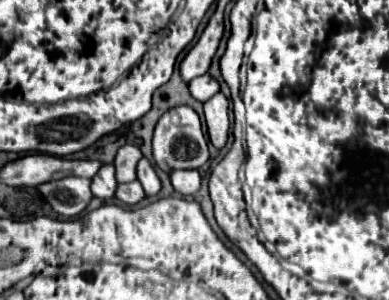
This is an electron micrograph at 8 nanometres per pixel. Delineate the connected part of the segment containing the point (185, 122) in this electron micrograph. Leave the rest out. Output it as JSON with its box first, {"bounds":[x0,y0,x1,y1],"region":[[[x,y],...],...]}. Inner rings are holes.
{"bounds":[152,104,208,172],"region":[[[186,104],[174,106],[162,114],[154,130],[152,148],[154,148],[154,162],[164,172],[176,170],[176,168],[200,168],[208,160],[208,142],[202,132],[200,118]]]}

